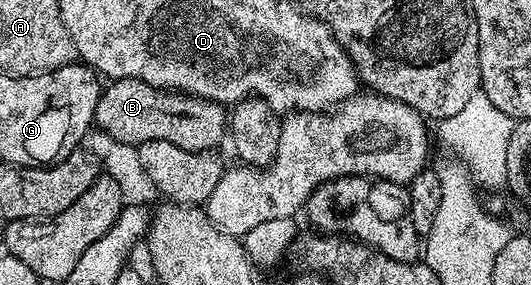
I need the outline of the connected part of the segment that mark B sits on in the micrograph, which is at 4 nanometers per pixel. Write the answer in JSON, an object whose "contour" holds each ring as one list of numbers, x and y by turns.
{"contour":[[119,78,101,91,95,126,98,131,136,148,147,141,171,141,183,149,209,152,214,149,212,146,220,144,221,137,226,137,227,110,216,102,192,98,190,94,157,90,151,84,143,84,143,80]]}

